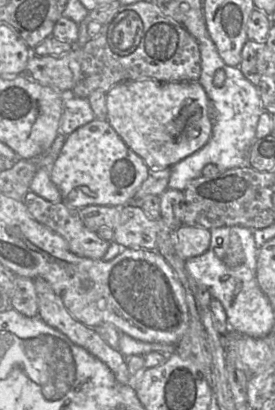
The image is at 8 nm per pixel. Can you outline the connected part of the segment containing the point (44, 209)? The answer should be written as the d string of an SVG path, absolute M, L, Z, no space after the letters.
M32 191L22 199L29 214L39 223L50 228L67 242L72 253L93 260L102 260L110 242L90 231L79 216L79 209L52 203Z

